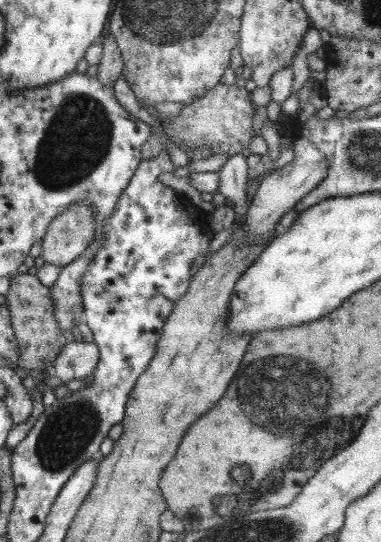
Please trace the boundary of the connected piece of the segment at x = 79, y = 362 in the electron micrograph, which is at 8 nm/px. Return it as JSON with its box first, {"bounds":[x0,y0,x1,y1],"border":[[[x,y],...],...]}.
{"bounds":[51,340,99,382],"border":[[[81,340],[67,342],[52,360],[51,374],[61,382],[69,382],[75,378],[83,379],[95,370],[99,362],[98,346]]]}

